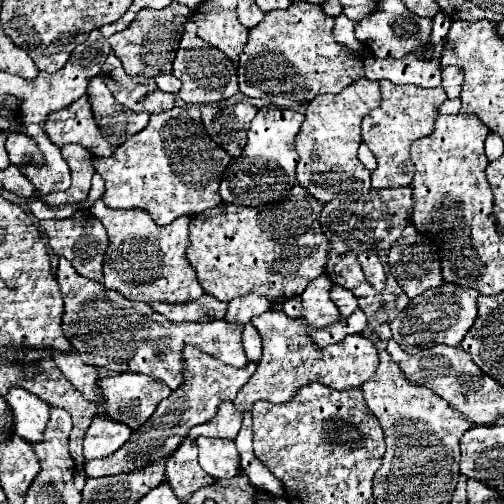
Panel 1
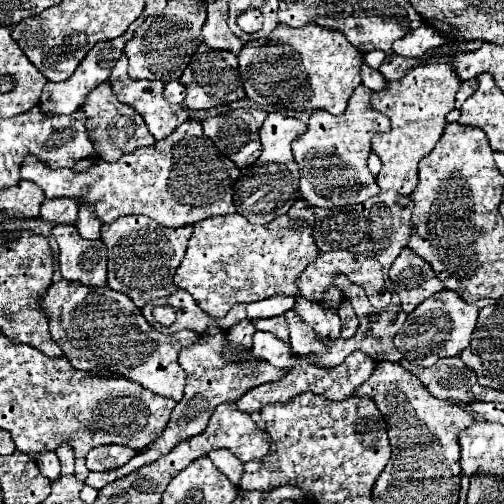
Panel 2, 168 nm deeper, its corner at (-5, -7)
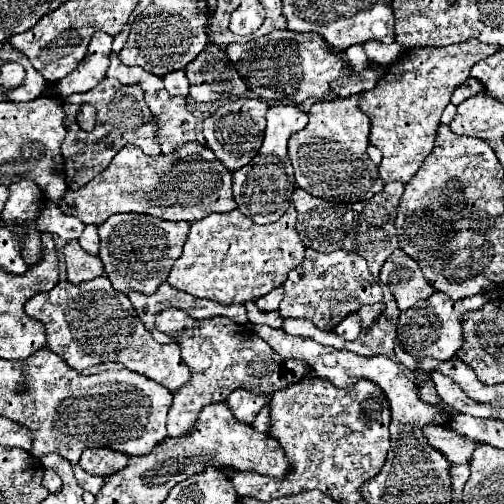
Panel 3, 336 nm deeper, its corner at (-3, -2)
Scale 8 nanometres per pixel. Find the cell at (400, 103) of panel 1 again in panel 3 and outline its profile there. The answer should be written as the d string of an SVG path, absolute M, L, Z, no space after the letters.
M477 39L447 45L447 47L411 47L401 53L397 61L387 65L387 75L379 79L375 89L359 99L359 109L369 115L369 141L383 153L379 177L387 181L407 183L431 153L435 133L443 109L447 107L455 87L469 79L471 67L499 51L501 45L485 45Z

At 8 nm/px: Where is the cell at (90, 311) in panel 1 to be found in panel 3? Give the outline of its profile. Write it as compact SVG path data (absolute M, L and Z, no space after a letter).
M97 277L81 285L59 283L51 291L37 293L33 299L29 299L25 303L25 313L43 323L47 333L47 349L55 351L79 373L103 361L119 361L129 371L145 375L169 391L177 391L189 381L189 367L179 355L179 345L161 345L153 341L151 333L135 315L127 295L115 291L107 277Z

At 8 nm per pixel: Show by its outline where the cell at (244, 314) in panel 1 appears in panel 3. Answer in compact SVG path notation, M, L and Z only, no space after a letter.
M277 287L277 289L273 289L271 293L263 295L263 297L261 297L259 301L255 301L255 303L257 303L257 307L259 307L261 311L277 311L281 299L283 299L283 289Z

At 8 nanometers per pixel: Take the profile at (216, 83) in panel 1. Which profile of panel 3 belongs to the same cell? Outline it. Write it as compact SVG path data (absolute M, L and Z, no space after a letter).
M209 43L185 69L191 83L189 97L195 101L217 101L233 95L241 97L247 91L247 85L219 45Z

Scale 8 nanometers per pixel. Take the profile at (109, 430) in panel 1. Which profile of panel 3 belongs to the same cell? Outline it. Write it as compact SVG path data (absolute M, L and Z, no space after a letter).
M87 449L87 451L83 451L79 465L89 475L107 477L107 475L119 471L121 467L125 467L127 459L129 457L119 453L119 451L111 451L111 449Z

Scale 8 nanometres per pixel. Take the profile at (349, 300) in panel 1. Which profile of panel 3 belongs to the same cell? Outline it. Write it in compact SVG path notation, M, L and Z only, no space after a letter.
M349 315L347 319L343 319L337 327L335 327L335 333L345 339L345 341L355 341L361 333L361 323L359 323L359 317L357 315Z

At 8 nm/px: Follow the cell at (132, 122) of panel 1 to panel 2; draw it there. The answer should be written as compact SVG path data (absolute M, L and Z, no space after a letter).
M101 84L99 88L95 88L87 96L81 110L87 114L87 130L89 130L93 144L95 144L95 150L97 150L99 158L103 158L105 162L115 162L123 154L129 154L141 146L151 146L155 142L153 136L149 136L149 130L147 130L143 118L133 108L121 104L115 98L109 84Z

